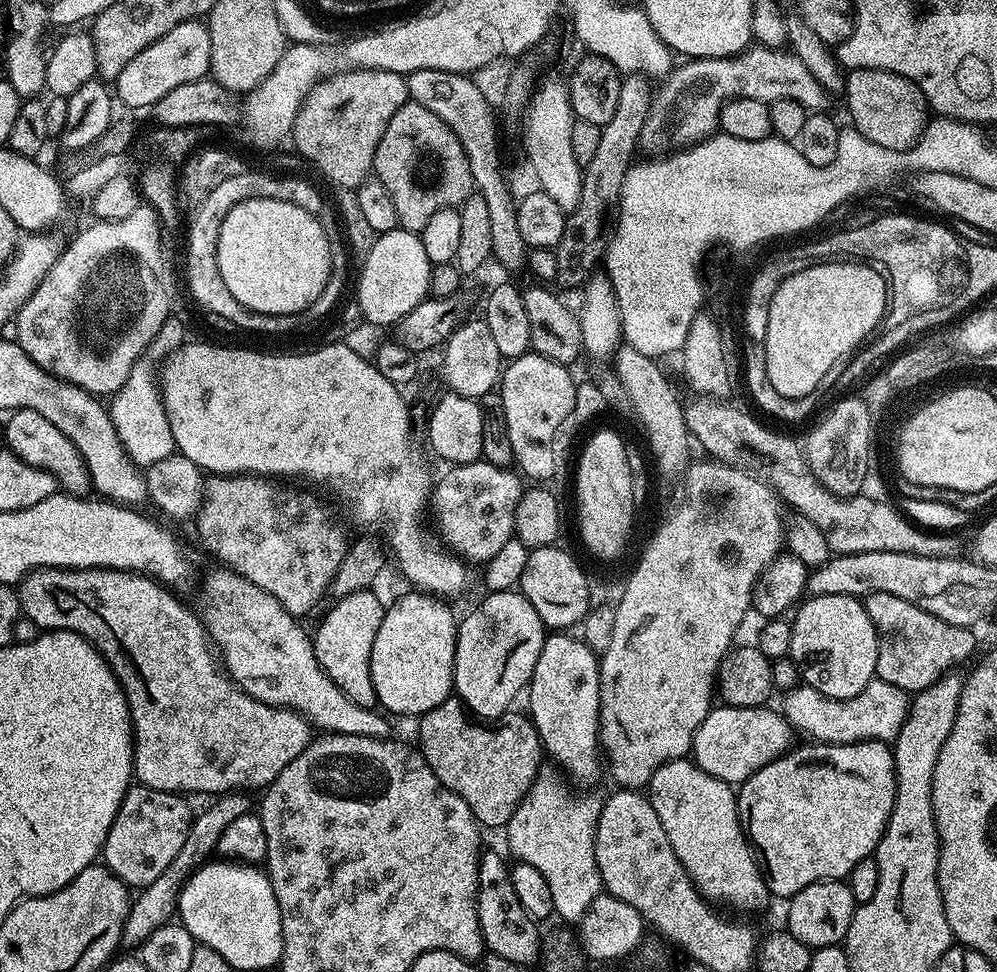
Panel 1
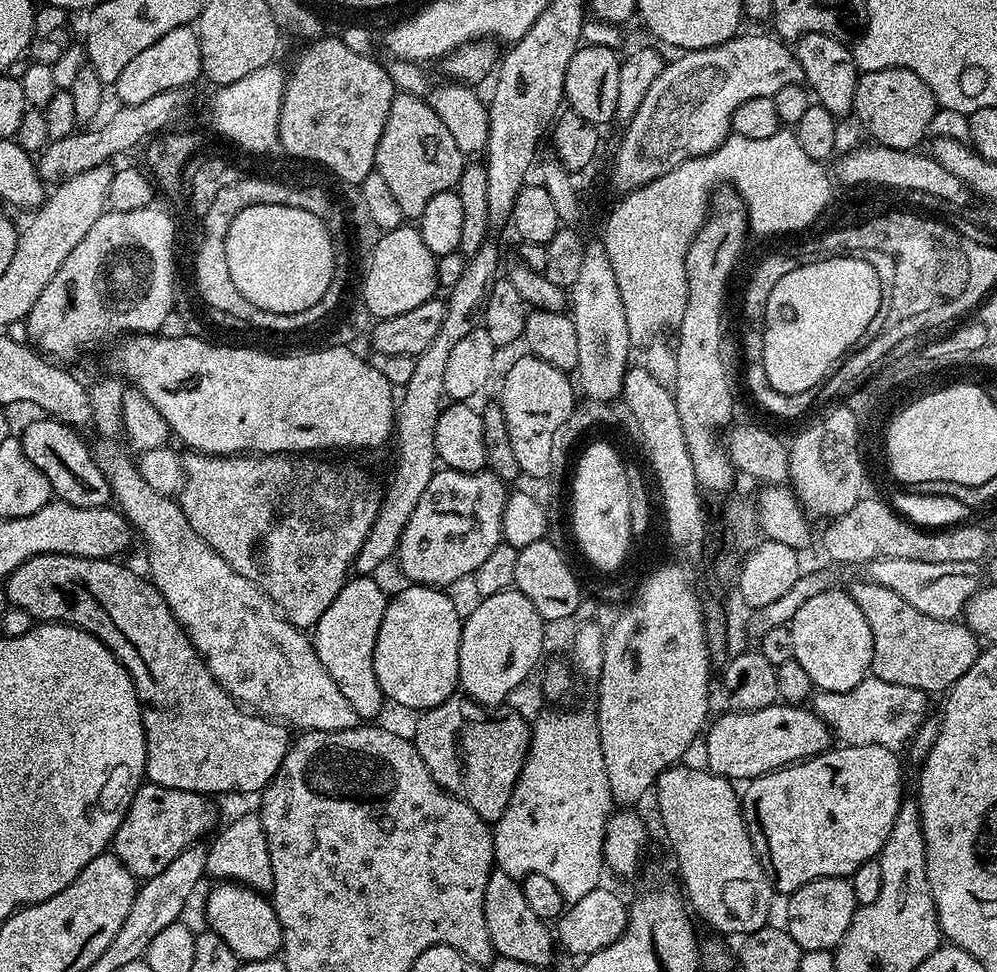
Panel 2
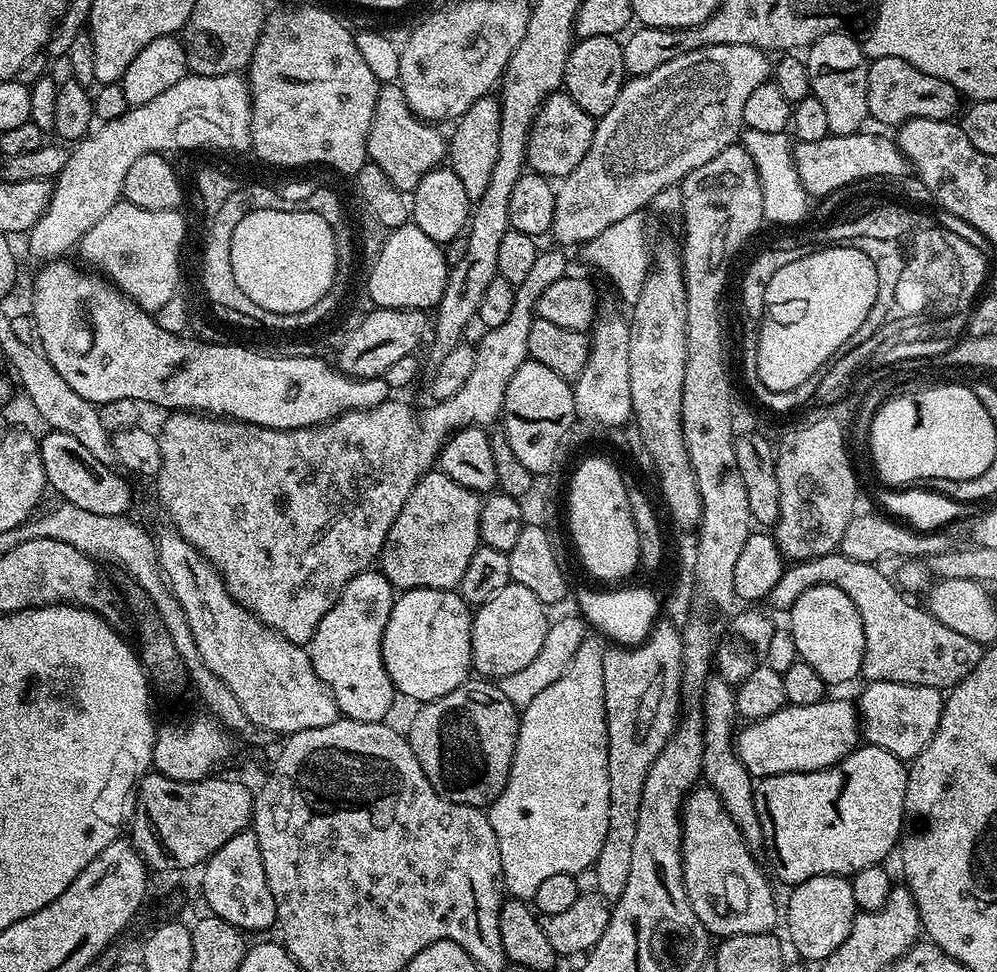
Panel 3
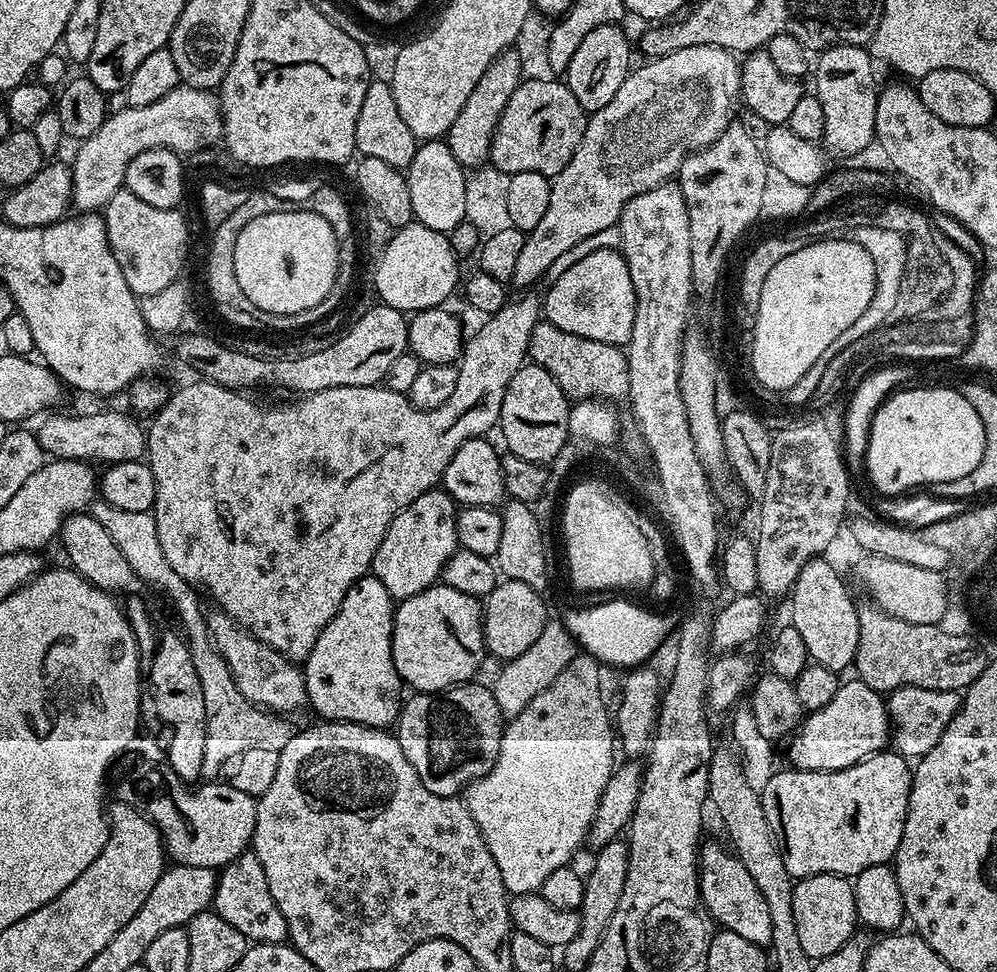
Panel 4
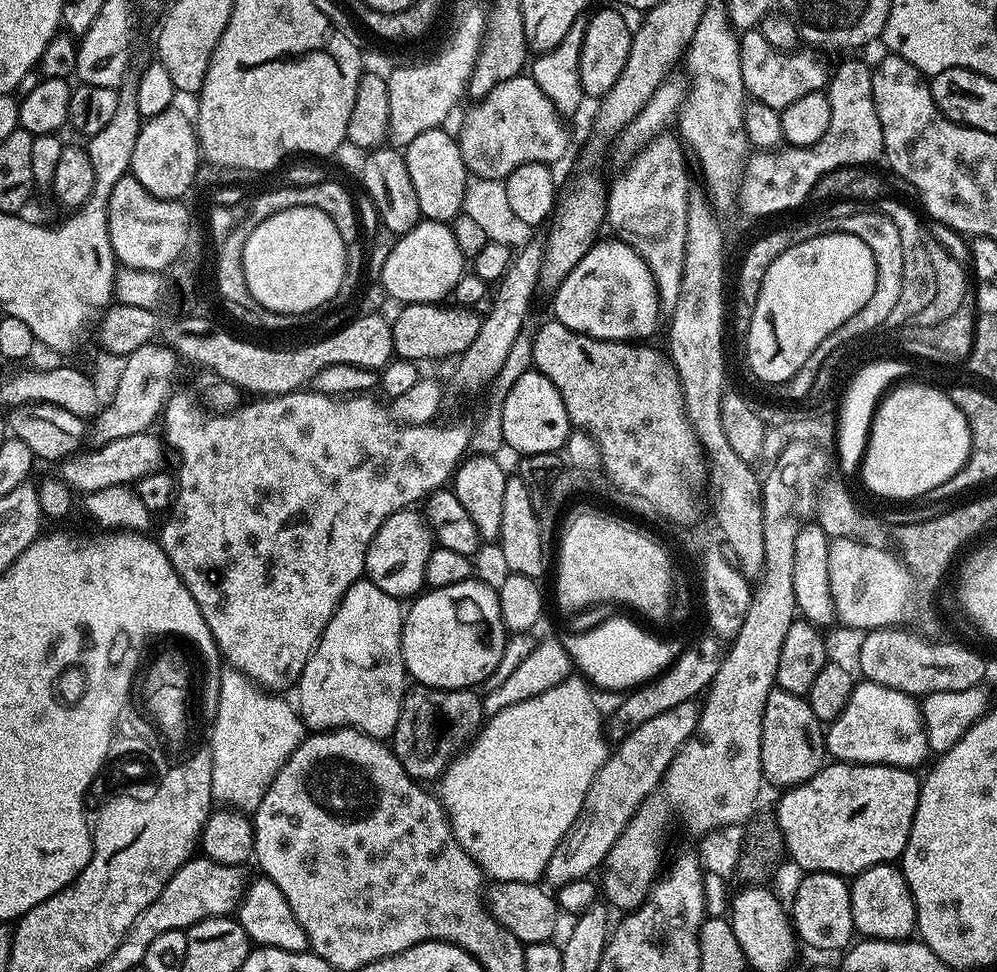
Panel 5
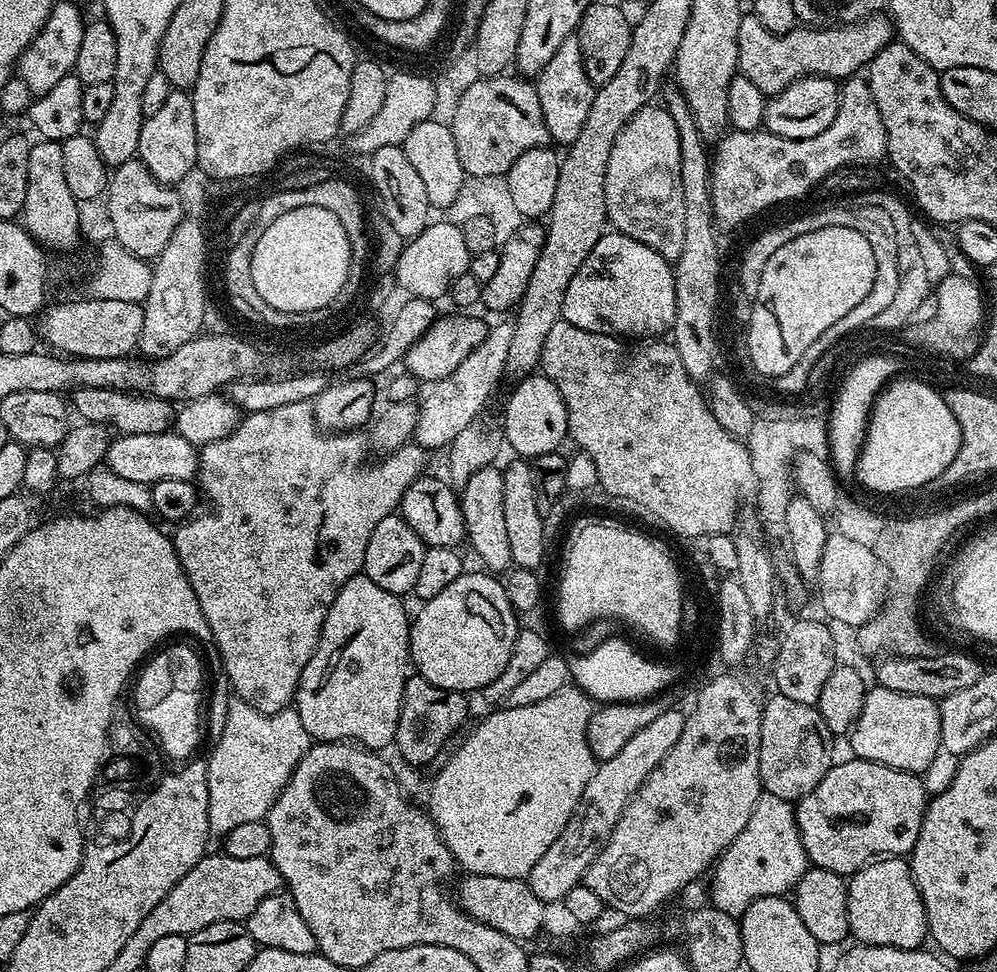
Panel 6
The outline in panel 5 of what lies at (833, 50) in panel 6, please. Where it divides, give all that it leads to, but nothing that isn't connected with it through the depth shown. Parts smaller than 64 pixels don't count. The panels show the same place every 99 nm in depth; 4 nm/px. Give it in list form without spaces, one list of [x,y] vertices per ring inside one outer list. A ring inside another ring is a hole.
[[[748,30],[743,33],[739,37],[740,42],[740,61],[742,62],[742,82],[744,83],[744,91],[747,93],[749,97],[757,104],[765,104],[766,106],[770,106],[771,108],[777,110],[783,110],[791,106],[794,102],[798,102],[798,98],[806,98],[806,94],[810,94],[811,92],[821,91],[827,85],[830,79],[829,69],[824,69],[824,64],[819,60],[816,56],[811,56],[810,53],[804,52],[808,50],[797,50],[794,52],[776,52],[774,50],[774,46],[770,46],[770,42],[766,42],[766,38],[762,38],[762,34],[759,30]]]

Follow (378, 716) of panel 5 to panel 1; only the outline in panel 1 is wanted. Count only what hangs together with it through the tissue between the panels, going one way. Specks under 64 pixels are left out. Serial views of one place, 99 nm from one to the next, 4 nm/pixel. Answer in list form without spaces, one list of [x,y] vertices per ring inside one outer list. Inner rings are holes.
[[[375,591],[350,594],[350,598],[335,601],[332,609],[320,620],[314,631],[312,645],[318,662],[328,677],[336,683],[338,690],[346,694],[358,706],[376,708],[376,691],[370,674],[370,654],[374,650],[374,637],[378,626],[382,626],[385,605],[375,596]]]

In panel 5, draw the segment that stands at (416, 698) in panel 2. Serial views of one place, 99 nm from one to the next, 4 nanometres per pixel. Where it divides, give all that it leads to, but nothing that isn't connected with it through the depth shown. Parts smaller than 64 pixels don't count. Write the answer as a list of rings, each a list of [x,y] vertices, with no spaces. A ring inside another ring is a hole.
[[[479,578],[458,582],[454,586],[428,588],[407,605],[402,630],[402,654],[407,675],[425,688],[475,689],[494,673],[502,658],[506,629],[502,622],[500,594],[495,587],[483,584]]]

